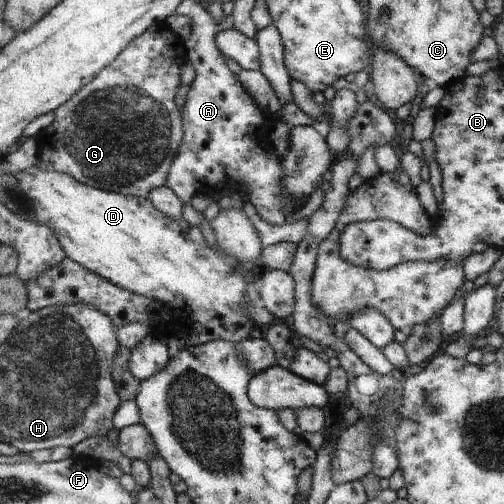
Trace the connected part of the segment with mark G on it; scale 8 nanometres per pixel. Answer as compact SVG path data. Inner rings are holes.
M157 23L151 26L149 30L146 30L141 36L135 38L133 42L119 56L117 60L103 69L103 74L99 73L99 78L95 78L93 82L85 85L71 102L67 102L65 106L61 106L57 112L55 112L55 122L42 130L37 136L40 145L40 159L42 160L42 167L57 170L60 173L67 173L68 175L74 175L75 180L79 180L83 184L92 187L106 188L108 191L113 191L125 196L143 197L149 199L151 192L155 188L165 186L172 167L174 166L175 159L180 153L181 146L184 142L184 128L183 118L181 118L181 112L175 104L175 96L177 96L177 88L181 84L181 72L183 72L183 66L187 64L188 54L186 49L186 41L180 38L175 32L171 31L171 28L166 23ZM147 78L147 92L140 87L139 80Z

